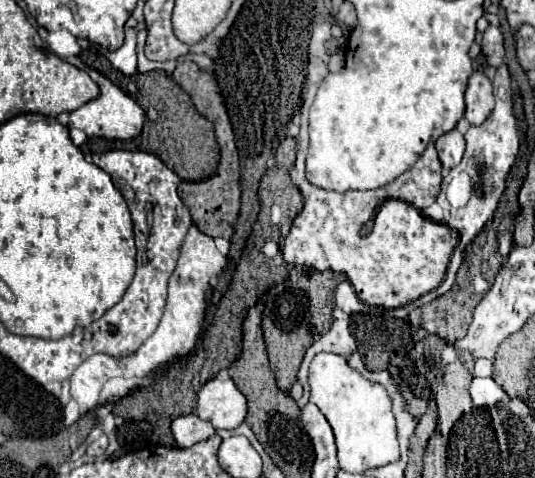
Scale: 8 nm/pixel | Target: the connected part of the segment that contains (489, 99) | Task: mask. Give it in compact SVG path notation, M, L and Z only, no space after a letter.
M473 73L465 91L465 117L471 125L481 125L495 107L493 85L483 73Z

